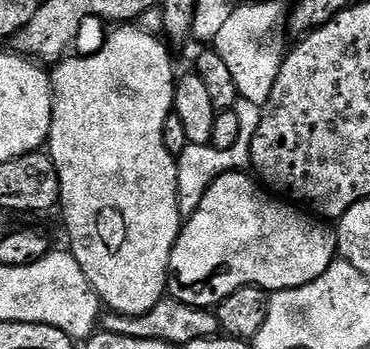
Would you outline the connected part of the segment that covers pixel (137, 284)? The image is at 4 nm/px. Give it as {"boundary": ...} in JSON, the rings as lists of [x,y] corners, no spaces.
{"boundary":[[[120,26],[116,32],[93,56],[80,56],[77,60],[65,59],[55,65],[56,72],[51,73],[52,90],[52,128],[48,132],[50,141],[50,155],[56,163],[56,173],[60,179],[60,203],[64,208],[64,224],[68,227],[68,236],[72,239],[70,251],[72,257],[79,262],[86,278],[92,284],[92,289],[99,294],[101,301],[108,304],[116,312],[124,316],[139,318],[147,314],[150,309],[165,299],[168,286],[168,267],[170,266],[170,254],[176,246],[176,240],[180,237],[182,217],[180,215],[180,195],[178,194],[178,174],[176,173],[177,157],[172,156],[170,149],[164,145],[164,123],[173,111],[178,73],[172,69],[172,56],[168,53],[169,45],[159,36],[151,36],[148,32],[136,28],[140,26]]]}

